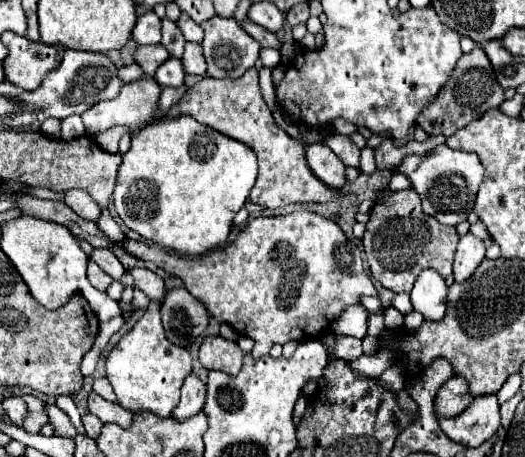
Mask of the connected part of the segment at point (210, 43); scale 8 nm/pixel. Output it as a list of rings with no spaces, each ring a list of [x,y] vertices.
[[[214,16],[206,22],[200,24],[204,30],[204,58],[208,62],[208,76],[212,78],[240,78],[248,68],[254,66],[258,52],[260,52],[260,44],[242,30],[242,26],[234,20],[234,18],[220,18]]]

